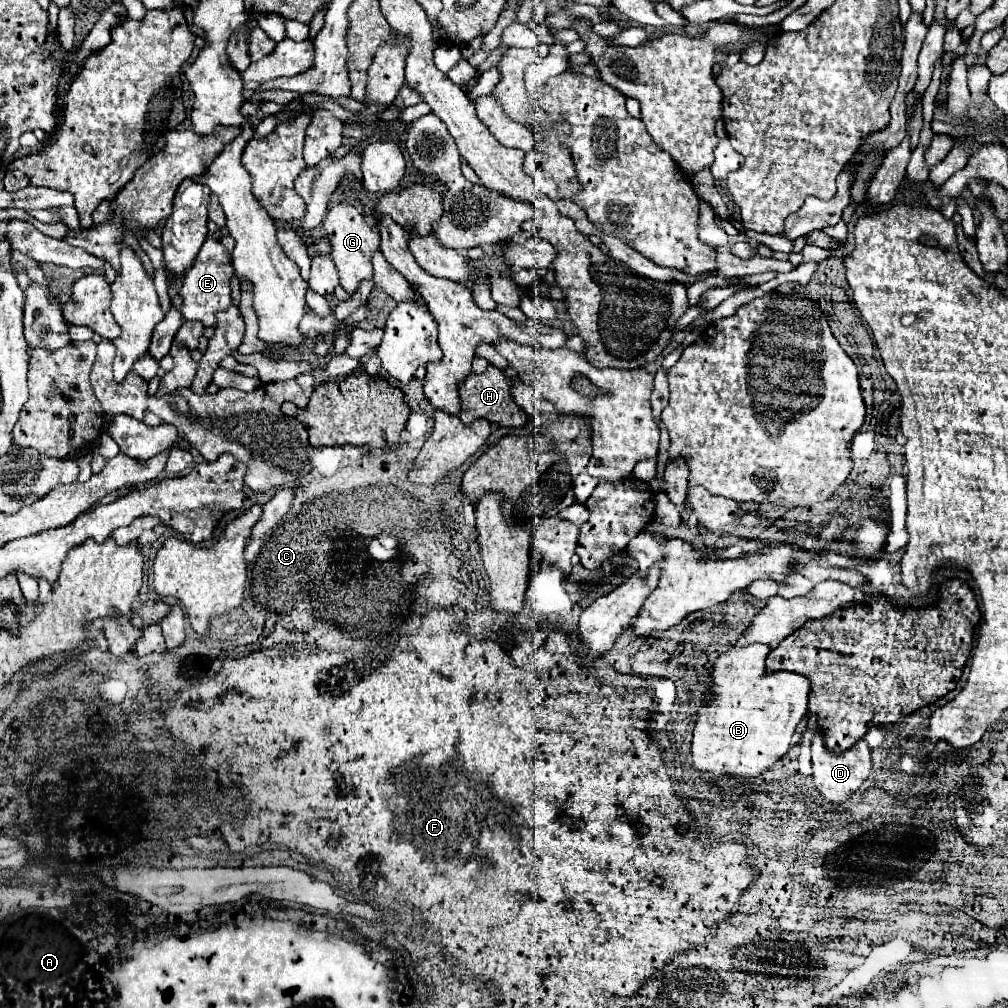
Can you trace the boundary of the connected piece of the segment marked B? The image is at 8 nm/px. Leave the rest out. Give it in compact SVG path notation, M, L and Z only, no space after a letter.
M730 645L712 669L712 699L698 711L692 737L692 763L700 771L734 775L742 779L768 771L794 743L798 721L808 711L810 681L790 671L766 673L770 645Z

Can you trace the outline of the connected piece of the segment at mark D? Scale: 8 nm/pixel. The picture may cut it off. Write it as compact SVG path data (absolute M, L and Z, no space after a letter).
M818 727L814 731L814 739L812 739L812 769L814 769L814 783L816 783L822 799L826 803L838 805L838 803L846 801L852 793L856 793L868 779L870 769L872 769L872 751L870 751L866 739L862 739L856 745L852 745L850 749L846 749L846 753L830 753L830 749L826 749L826 743L824 743L824 733Z

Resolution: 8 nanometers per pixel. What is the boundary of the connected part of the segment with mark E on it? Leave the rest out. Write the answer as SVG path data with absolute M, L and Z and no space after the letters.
M208 237L192 265L192 269L184 275L184 285L180 289L180 295L184 299L182 305L182 315L186 321L198 319L202 321L206 327L214 327L216 317L214 313L218 311L226 311L226 307L230 307L232 297L230 297L230 279L234 275L234 269L230 265L230 255L226 251L226 247L218 241Z

